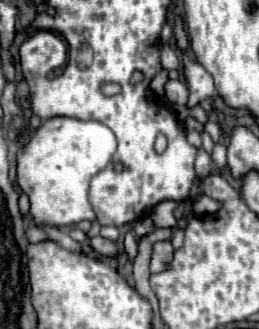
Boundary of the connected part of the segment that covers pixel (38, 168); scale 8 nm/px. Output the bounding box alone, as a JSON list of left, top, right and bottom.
[17,119,117,227]

